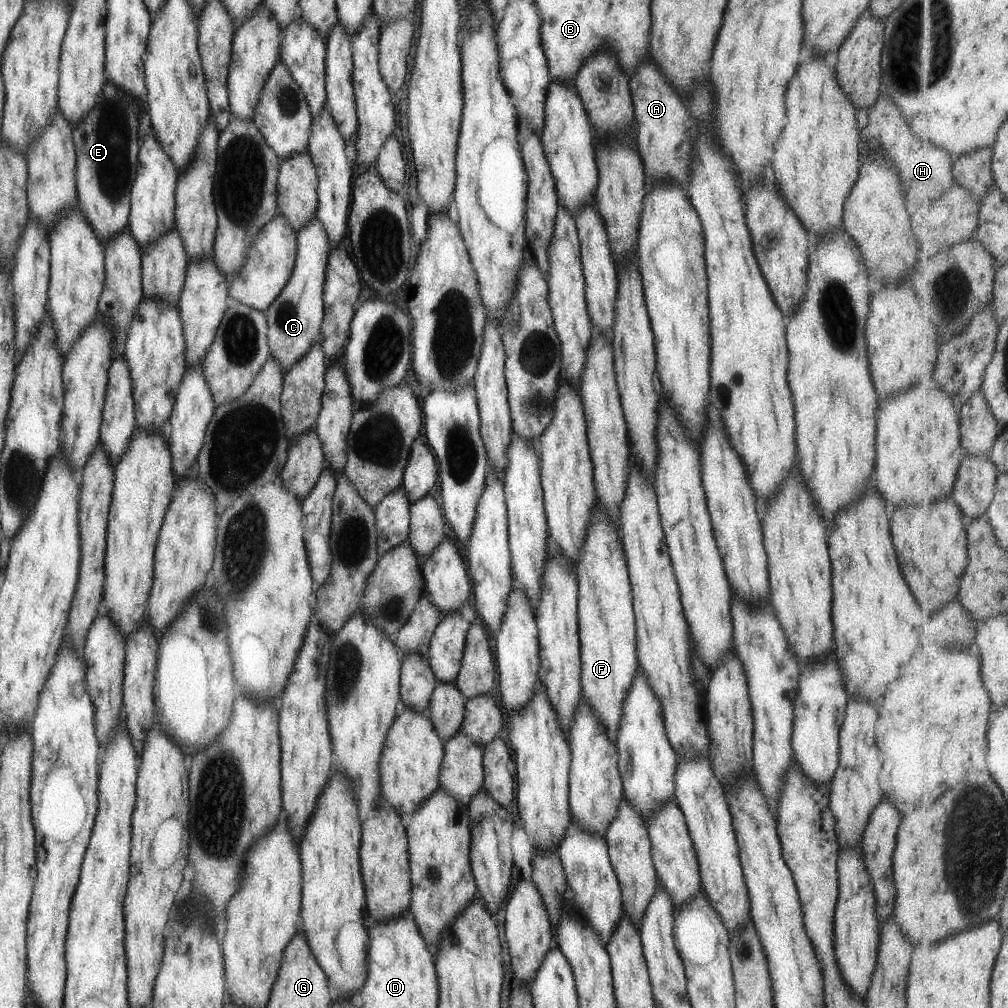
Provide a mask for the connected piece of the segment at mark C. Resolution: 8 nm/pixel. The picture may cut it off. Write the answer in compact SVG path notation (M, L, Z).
M317 215L299 228L299 232L296 232L296 242L293 272L283 290L275 296L264 312L267 323L267 346L270 355L279 362L283 372L287 372L295 362L299 362L299 358L307 354L315 342L320 342L320 324L323 318L322 292L330 249L327 234L321 222L317 220Z

